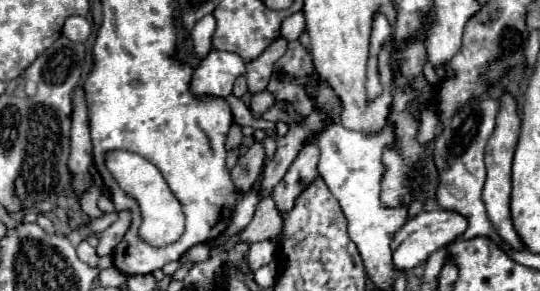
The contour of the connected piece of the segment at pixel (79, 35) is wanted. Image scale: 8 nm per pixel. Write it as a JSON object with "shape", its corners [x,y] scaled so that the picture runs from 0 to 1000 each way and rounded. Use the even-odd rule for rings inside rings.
{"shape":[[[128,58],[117,86],[117,120],[131,141],[161,141],[169,120],[169,79],[157,58]]]}

